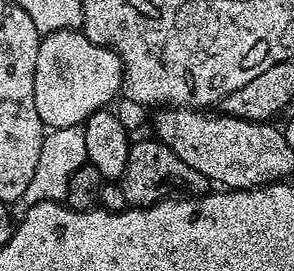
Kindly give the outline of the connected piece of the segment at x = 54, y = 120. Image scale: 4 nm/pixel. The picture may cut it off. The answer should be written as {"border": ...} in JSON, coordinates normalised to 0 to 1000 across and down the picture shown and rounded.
{"border":[[[207,107],[153,125],[129,159],[112,351],[122,417],[163,476],[276,465],[412,339],[418,232],[384,181],[320,162],[265,107]]]}

